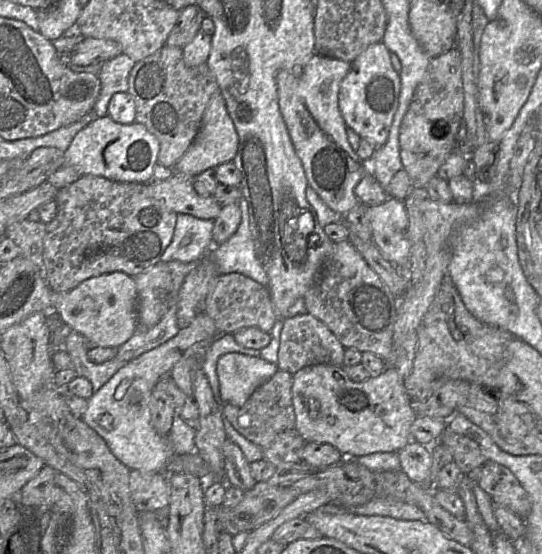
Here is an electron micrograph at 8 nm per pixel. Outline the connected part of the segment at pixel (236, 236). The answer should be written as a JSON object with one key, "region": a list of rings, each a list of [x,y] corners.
{"region":[[[244,197],[239,199],[238,205],[241,220],[236,232],[226,242],[214,245],[206,256],[215,263],[219,274],[240,273],[267,287],[268,276],[255,254]]]}

